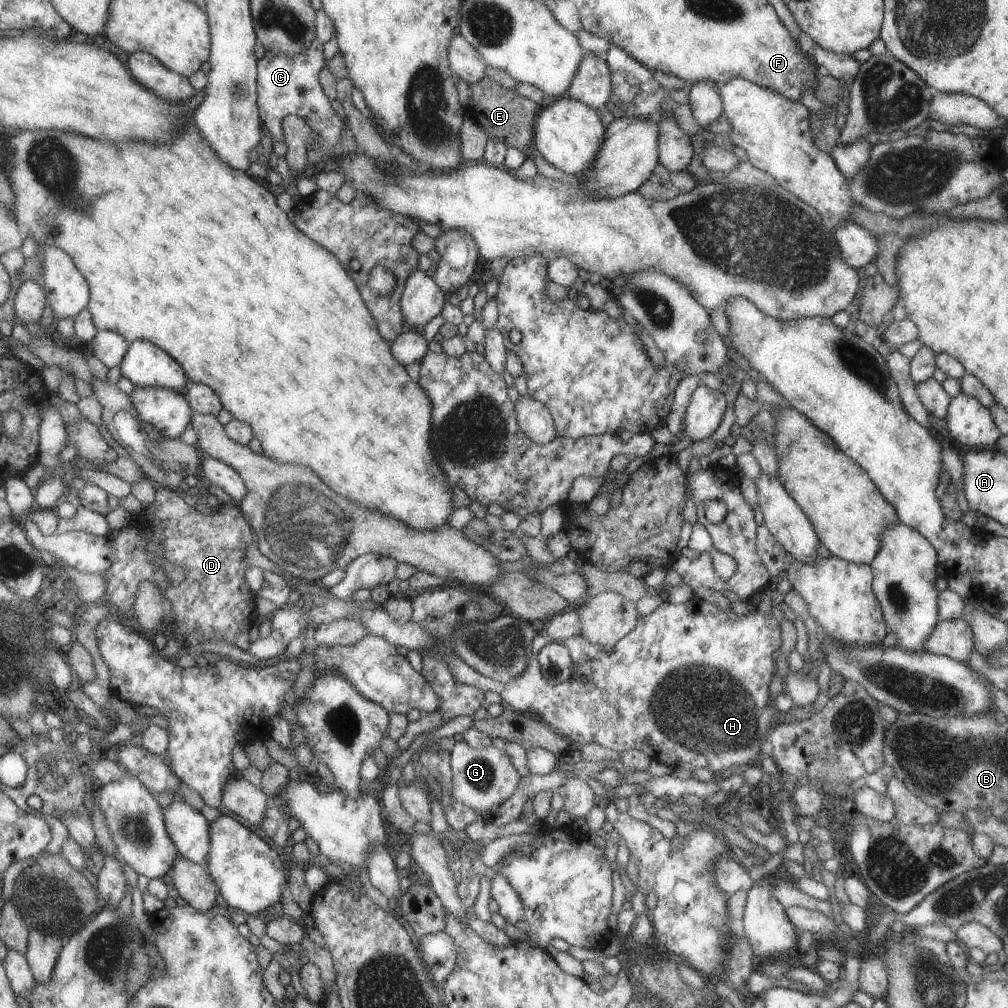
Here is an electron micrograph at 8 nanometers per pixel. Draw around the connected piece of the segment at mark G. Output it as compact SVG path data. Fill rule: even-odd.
M464 741L455 742L449 750L450 756L450 772L451 772L451 795L455 802L459 802L467 808L471 808L476 815L489 812L492 806L498 806L501 802L509 799L513 792L517 789L520 776L517 770L511 764L511 760L503 752L499 744L492 744L487 748L471 748Z

